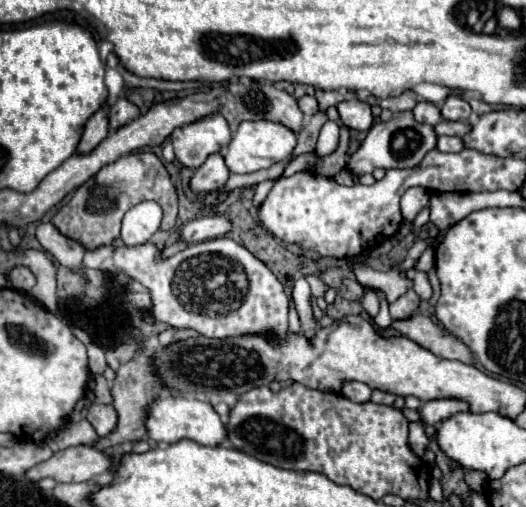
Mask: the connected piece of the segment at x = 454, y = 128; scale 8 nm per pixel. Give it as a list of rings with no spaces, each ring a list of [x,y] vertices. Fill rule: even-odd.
[[[442,120],[440,124],[434,126],[434,130],[436,130],[438,136],[442,136],[442,134],[448,134],[448,136],[464,136],[472,128],[470,128],[468,122],[446,122],[446,120]]]

